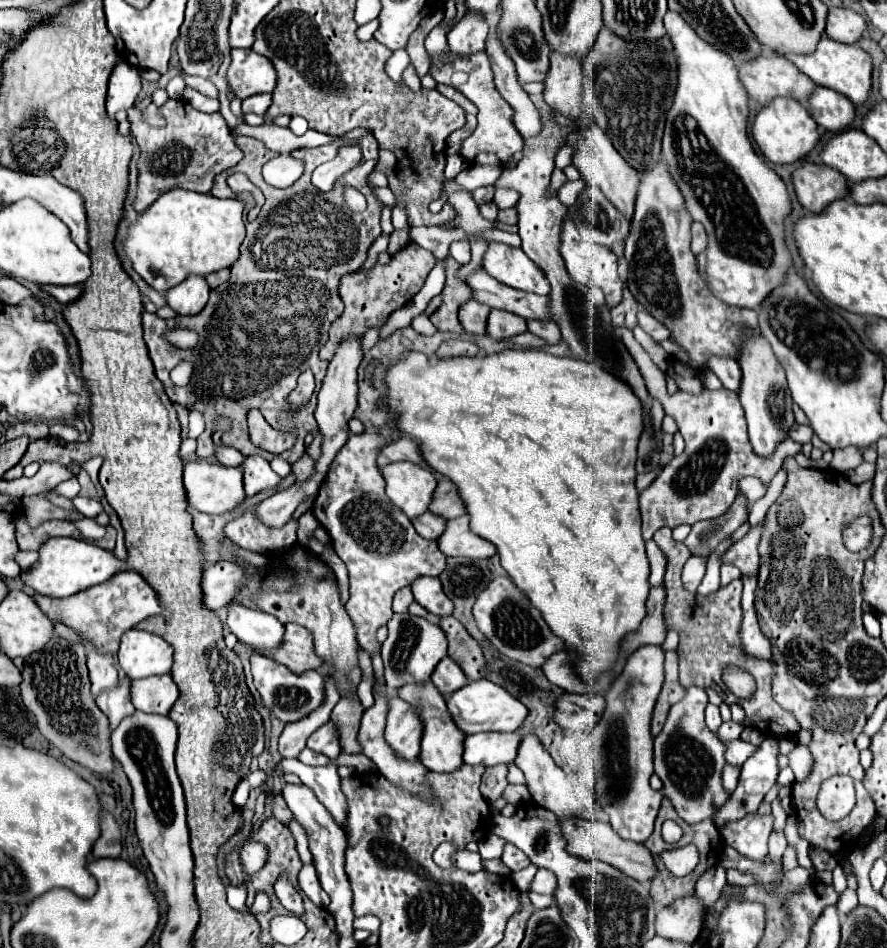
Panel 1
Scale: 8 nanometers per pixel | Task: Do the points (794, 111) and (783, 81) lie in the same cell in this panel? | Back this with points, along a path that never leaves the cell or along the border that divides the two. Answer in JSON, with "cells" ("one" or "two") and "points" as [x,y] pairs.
{"cells":"two","points":[[763,105],[770,103],[773,99],[775,99],[775,97],[788,97],[791,99],[796,99],[797,101],[800,101],[802,104],[805,105]]}

